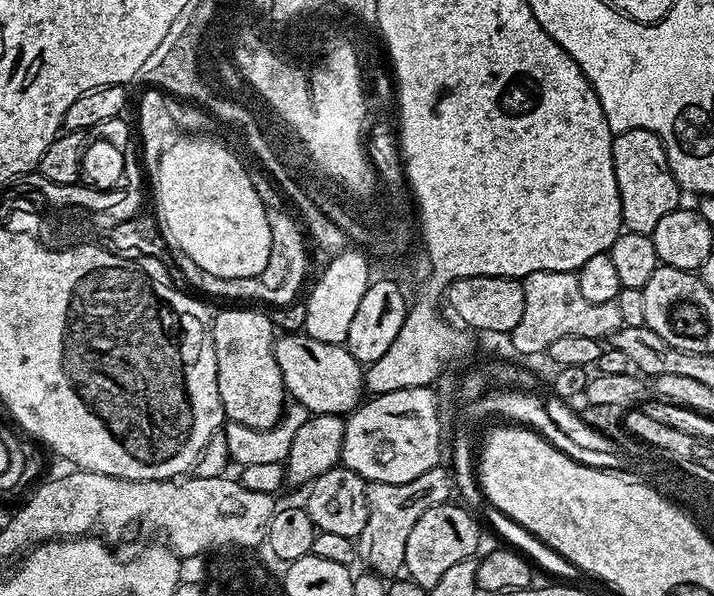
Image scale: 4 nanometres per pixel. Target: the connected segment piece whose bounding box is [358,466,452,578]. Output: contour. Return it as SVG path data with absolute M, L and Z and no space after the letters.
M437 466L426 470L414 482L391 484L378 482L368 484L368 517L362 534L358 537L358 556L365 560L371 571L385 577L392 578L404 567L404 551L406 538L410 538L410 530L414 530L414 522L430 506L438 506L449 499L448 491L452 488L452 480L444 466Z

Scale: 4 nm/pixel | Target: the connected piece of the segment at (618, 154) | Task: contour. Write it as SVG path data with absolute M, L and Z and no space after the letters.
M641 128L615 133L612 138L612 161L622 206L620 219L623 227L629 232L651 236L658 221L682 204L682 189L670 170L663 142L658 134Z

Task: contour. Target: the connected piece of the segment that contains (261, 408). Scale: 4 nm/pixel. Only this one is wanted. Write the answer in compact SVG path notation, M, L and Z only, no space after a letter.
M228 306L225 312L216 312L212 317L214 354L218 366L218 398L222 398L224 415L229 421L242 423L254 430L266 430L280 422L286 409L286 389L282 370L276 361L277 337L272 336L274 325L267 315L255 312L252 306Z

